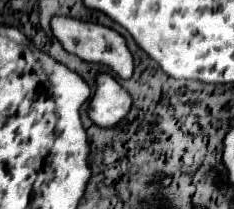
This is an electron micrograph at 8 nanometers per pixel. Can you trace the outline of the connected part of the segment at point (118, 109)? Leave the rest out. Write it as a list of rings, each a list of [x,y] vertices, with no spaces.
[[[99,72],[95,76],[95,94],[89,100],[87,114],[89,118],[101,126],[101,128],[111,128],[117,122],[121,122],[131,106],[131,96],[123,86],[115,82],[113,76]]]

